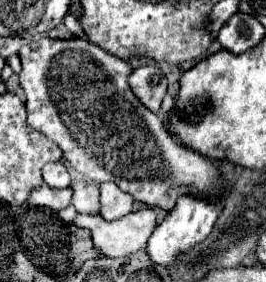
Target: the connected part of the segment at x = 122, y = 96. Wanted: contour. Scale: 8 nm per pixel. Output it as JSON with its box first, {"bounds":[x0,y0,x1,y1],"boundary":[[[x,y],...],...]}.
{"bounds":[18,37,212,211],"boundary":[[[80,37],[40,39],[34,45],[24,45],[18,57],[22,61],[18,77],[20,87],[26,93],[28,127],[54,141],[62,149],[64,159],[70,161],[78,173],[84,173],[98,185],[112,181],[136,201],[162,207],[166,211],[174,207],[176,197],[184,195],[184,191],[196,191],[196,187],[208,187],[208,183],[212,183],[212,161],[176,141],[160,117],[136,99],[128,85],[128,77],[132,75],[132,67],[128,63]]]}

